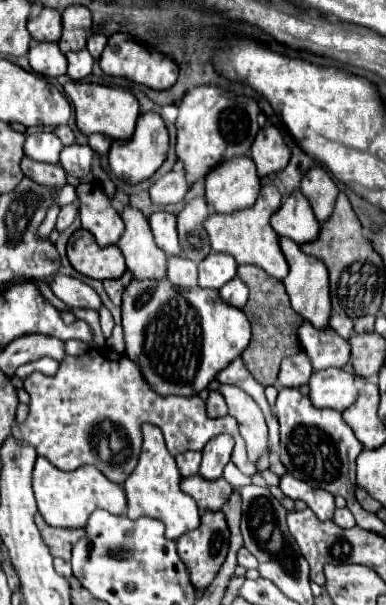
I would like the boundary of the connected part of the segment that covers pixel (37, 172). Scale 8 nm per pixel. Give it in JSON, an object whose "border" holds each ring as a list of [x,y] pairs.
{"border":[[[28,156],[22,158],[22,172],[28,178],[34,178],[34,182],[40,182],[50,188],[62,188],[66,184],[66,172],[58,164],[46,164],[46,162],[36,162]]]}

